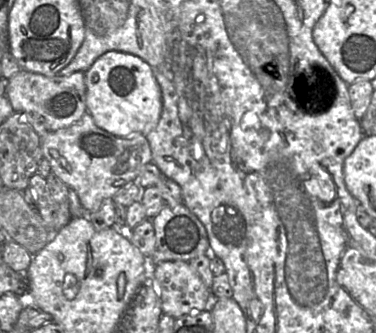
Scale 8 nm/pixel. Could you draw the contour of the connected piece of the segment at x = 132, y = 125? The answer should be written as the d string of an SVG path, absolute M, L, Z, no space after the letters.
M109 51L101 55L93 64L92 66L84 72L85 75L85 86L86 86L86 107L87 107L87 113L89 113L95 125L99 127L100 129L118 136L118 137L127 137L130 135L135 134L142 134L146 136L150 131L152 131L158 124L161 112L162 112L162 95L161 95L161 89L160 86L153 74L153 71L148 63L146 63L141 58L125 53L125 52L119 52L119 51Z

